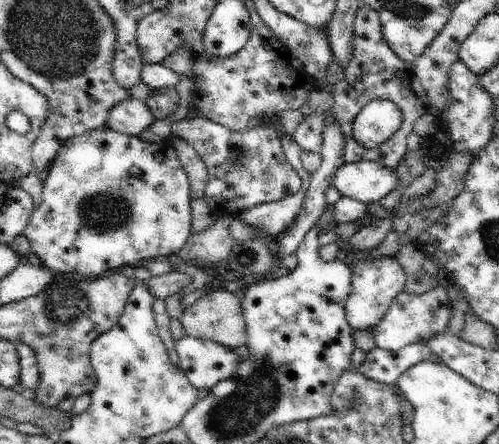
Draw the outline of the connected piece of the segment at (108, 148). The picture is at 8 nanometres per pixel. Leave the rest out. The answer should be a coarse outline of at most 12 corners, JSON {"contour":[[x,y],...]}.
{"contour":[[97,128],[50,161],[22,231],[59,273],[172,258],[171,138]]}

